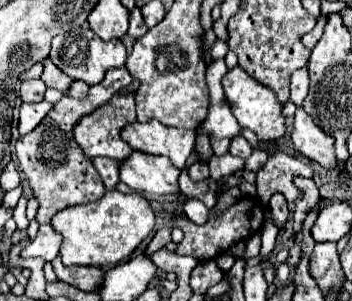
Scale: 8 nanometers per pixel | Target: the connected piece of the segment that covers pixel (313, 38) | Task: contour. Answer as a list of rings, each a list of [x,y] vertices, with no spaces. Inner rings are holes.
[[[323,16],[323,18],[319,18],[319,20],[317,20],[317,26],[301,38],[301,42],[303,42],[303,46],[305,46],[305,48],[309,48],[309,50],[311,50],[311,48],[319,42],[319,38],[321,38],[321,34],[323,34],[323,26],[325,26],[325,16]]]

